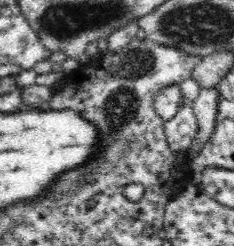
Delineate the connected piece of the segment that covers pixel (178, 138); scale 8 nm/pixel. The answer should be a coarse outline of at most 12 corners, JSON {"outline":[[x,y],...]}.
{"outline":[[189,102],[164,123],[171,152],[187,151],[199,126]]}

